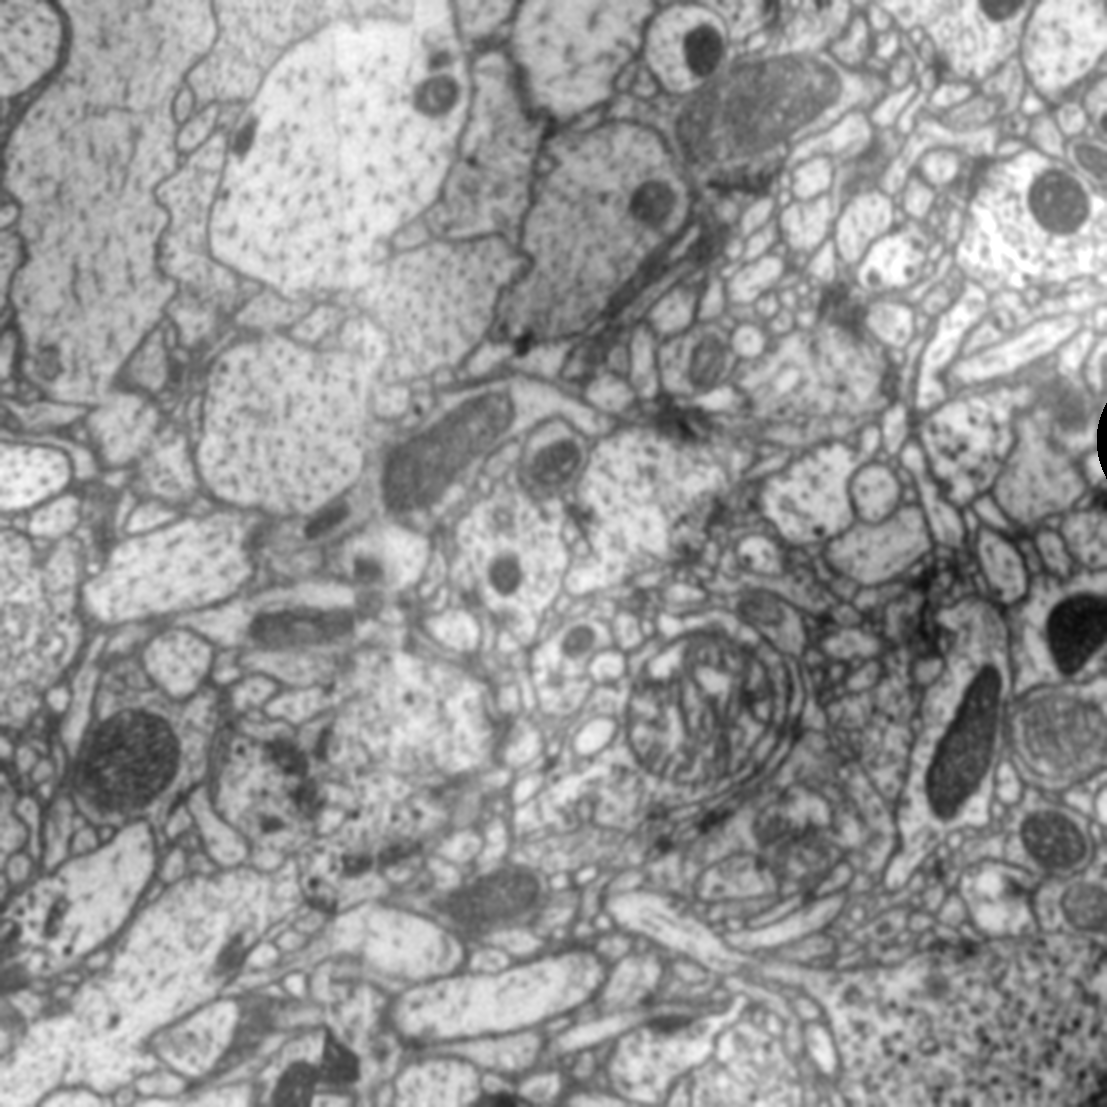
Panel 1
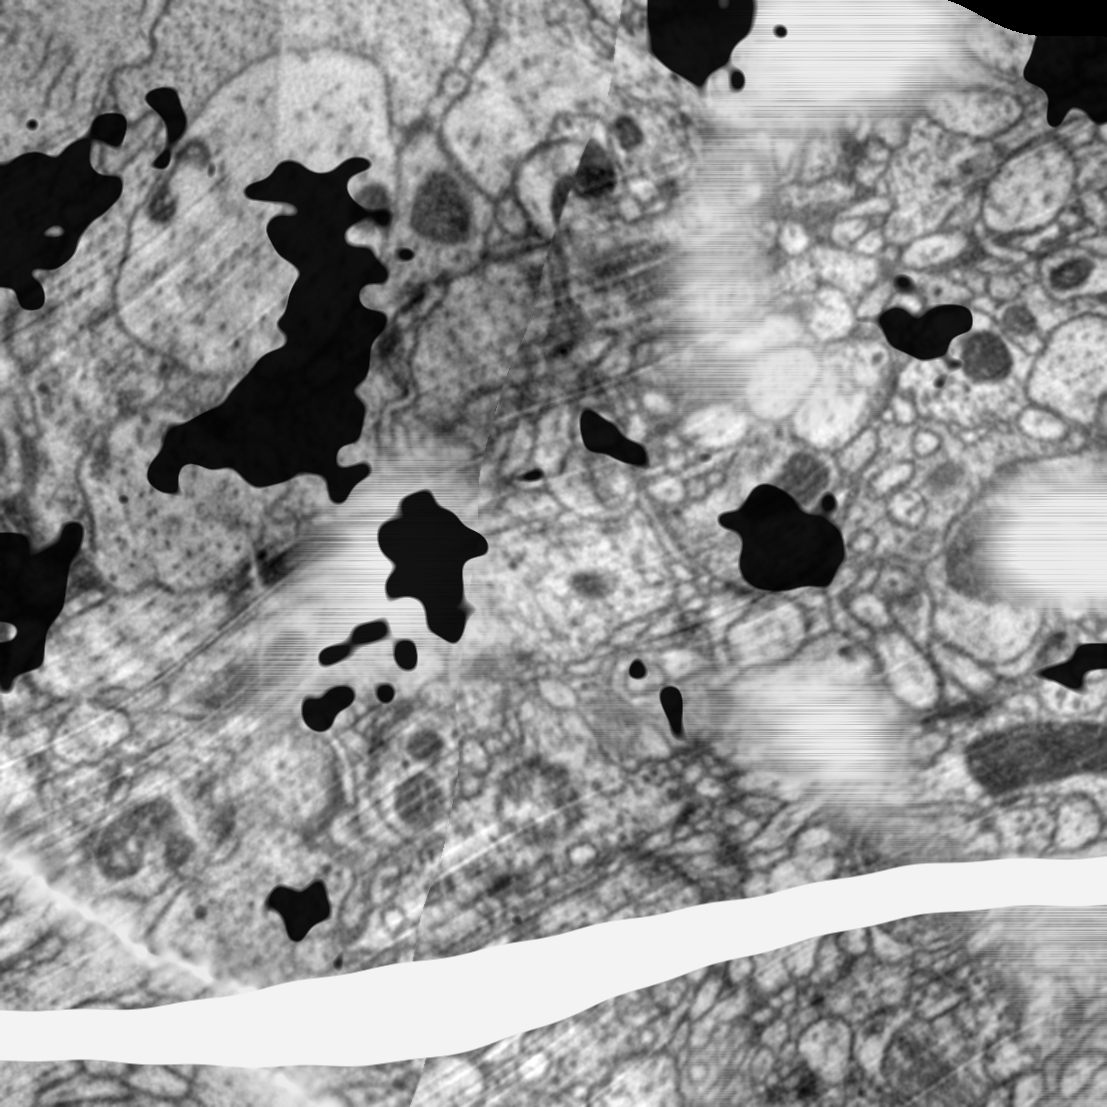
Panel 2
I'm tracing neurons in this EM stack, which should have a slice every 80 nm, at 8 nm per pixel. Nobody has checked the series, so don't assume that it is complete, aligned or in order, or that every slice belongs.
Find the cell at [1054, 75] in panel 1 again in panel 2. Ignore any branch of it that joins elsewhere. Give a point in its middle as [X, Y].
[1020, 200]

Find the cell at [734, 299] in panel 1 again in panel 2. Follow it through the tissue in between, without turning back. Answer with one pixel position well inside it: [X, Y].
[717, 425]

